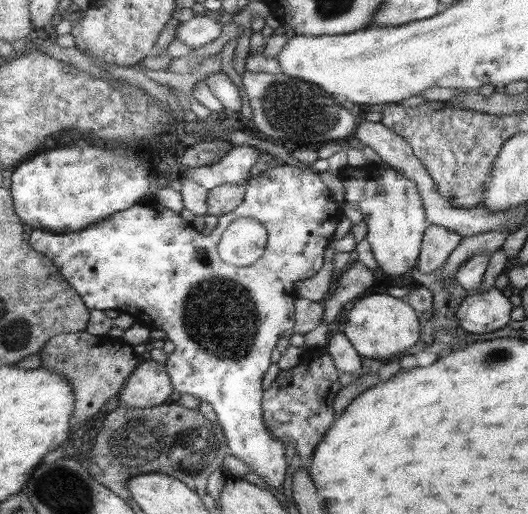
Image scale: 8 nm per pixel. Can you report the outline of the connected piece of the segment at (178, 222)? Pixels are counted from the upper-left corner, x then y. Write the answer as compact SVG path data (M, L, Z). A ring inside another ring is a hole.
M278 166L278 168L272 168L272 170L266 170L262 176L251 177L246 187L247 193L244 203L238 206L236 210L230 212L230 214L222 214L217 216L218 226L213 228L209 235L204 235L200 231L196 230L190 222L182 219L178 211L168 210L168 208L162 208L157 203L142 203L141 205L134 206L130 210L124 210L122 212L112 214L111 217L101 220L98 224L85 228L81 231L74 231L70 234L54 234L44 229L33 229L31 235L31 245L34 250L44 253L48 258L52 259L52 262L61 271L64 279L68 281L81 295L83 301L87 307L91 310L116 310L120 313L126 313L132 315L132 318L136 319L136 323L140 326L147 326L150 329L163 330L166 334L166 338L170 339L175 345L175 351L168 356L166 365L170 376L173 378L173 385L175 390L181 394L191 394L198 398L200 401L210 402L214 407L214 410L218 415L218 424L225 432L227 438L228 450L230 454L241 458L244 462L252 465L255 472L254 474L262 477L269 485L275 487L277 490L282 490L282 484L284 484L284 478L288 474L288 462L286 462L286 450L284 449L283 442L273 436L268 430L265 421L265 414L263 411L263 398L265 397L265 390L262 388L262 380L264 380L264 374L268 372L268 368L272 366L272 352L274 347L277 346L278 340L280 340L281 334L285 333L288 329L293 329L296 326L297 310L296 299L299 298L298 292L294 289L294 286L301 280L313 278L324 268L324 263L329 255L330 246L334 240L334 234L336 234L336 228L338 224L345 218L345 211L342 212L340 204L332 198L332 190L328 188L328 184L322 180L320 174L316 174L315 170L302 170L302 168L296 168L296 166ZM238 218L255 218L258 222L262 223L269 232L269 243L267 244L267 251L264 256L254 265L245 268L236 267L230 263L224 262L219 253L219 242L224 234L224 231ZM197 248L203 248L206 257L202 260L196 259Z

